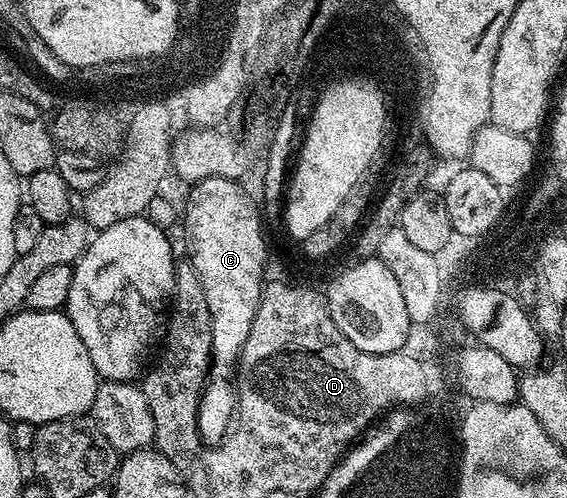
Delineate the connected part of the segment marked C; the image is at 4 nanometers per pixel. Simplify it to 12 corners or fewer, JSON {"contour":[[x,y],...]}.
{"contour":[[233,178],[183,202],[211,312],[201,441],[230,437],[238,355],[266,283],[258,199]]}

